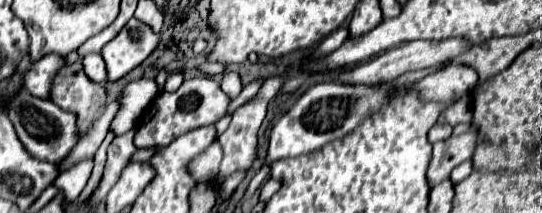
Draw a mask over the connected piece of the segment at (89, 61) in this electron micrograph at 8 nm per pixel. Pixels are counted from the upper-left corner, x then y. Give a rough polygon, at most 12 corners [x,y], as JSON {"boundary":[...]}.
{"boundary":[[100,53],[82,59],[84,73],[96,81],[106,81],[106,65]]}

